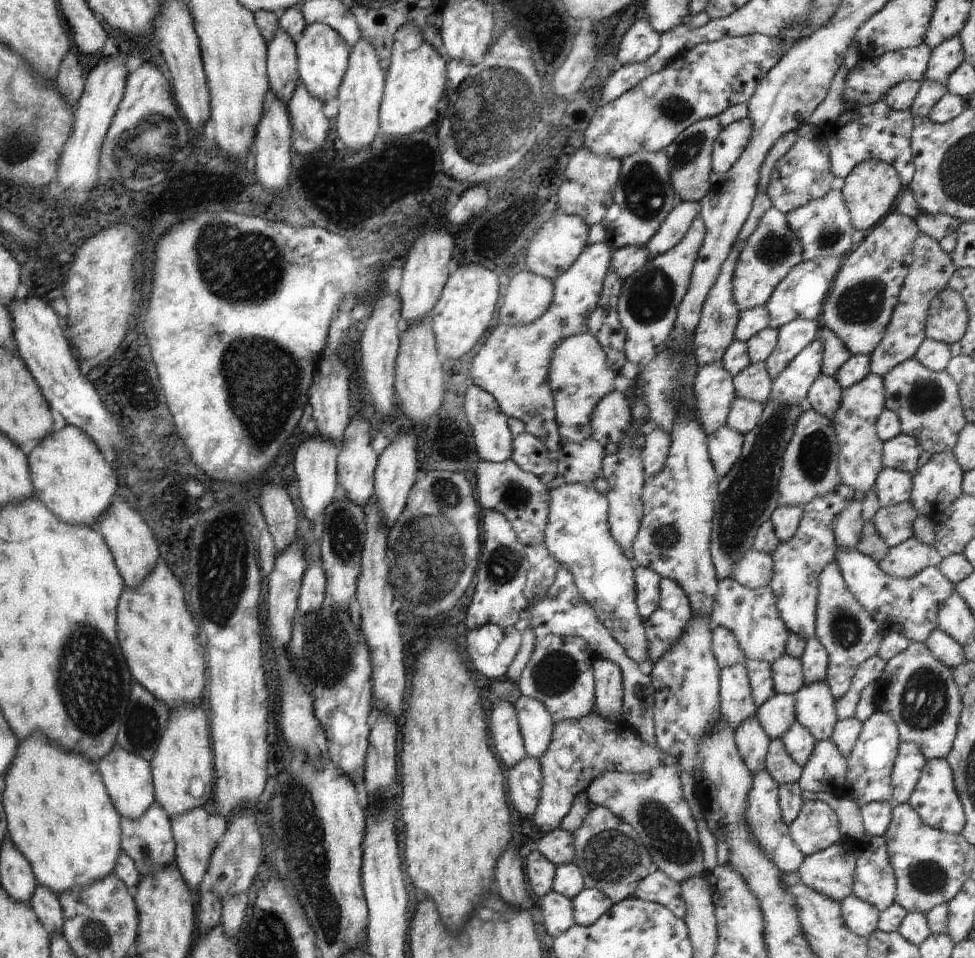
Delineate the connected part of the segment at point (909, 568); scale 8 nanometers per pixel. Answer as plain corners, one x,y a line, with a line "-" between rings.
912,537
898,546
890,547
886,558
882,558
878,566
888,576
908,580
925,568
937,567
942,559
933,546

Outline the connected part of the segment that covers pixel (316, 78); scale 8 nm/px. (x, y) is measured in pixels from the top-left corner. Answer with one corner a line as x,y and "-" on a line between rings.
314,22
306,25
302,36
295,43
297,50
299,80
310,90
310,94
326,103
337,98
338,90
346,70
348,70
350,48
347,42
328,24

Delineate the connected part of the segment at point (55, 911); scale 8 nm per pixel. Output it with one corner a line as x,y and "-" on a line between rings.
37,884
32,898
30,898
29,906
32,907
38,920
42,922
44,930
50,936
62,932
64,924
62,907
59,903
59,898
54,892
50,892
48,886

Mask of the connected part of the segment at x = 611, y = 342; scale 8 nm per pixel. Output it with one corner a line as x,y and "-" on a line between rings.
610,264
598,306
594,308
588,321
589,333
600,342
607,362
614,372
619,372
627,360
624,352
627,334
617,312
619,294
624,281
625,279
620,278

